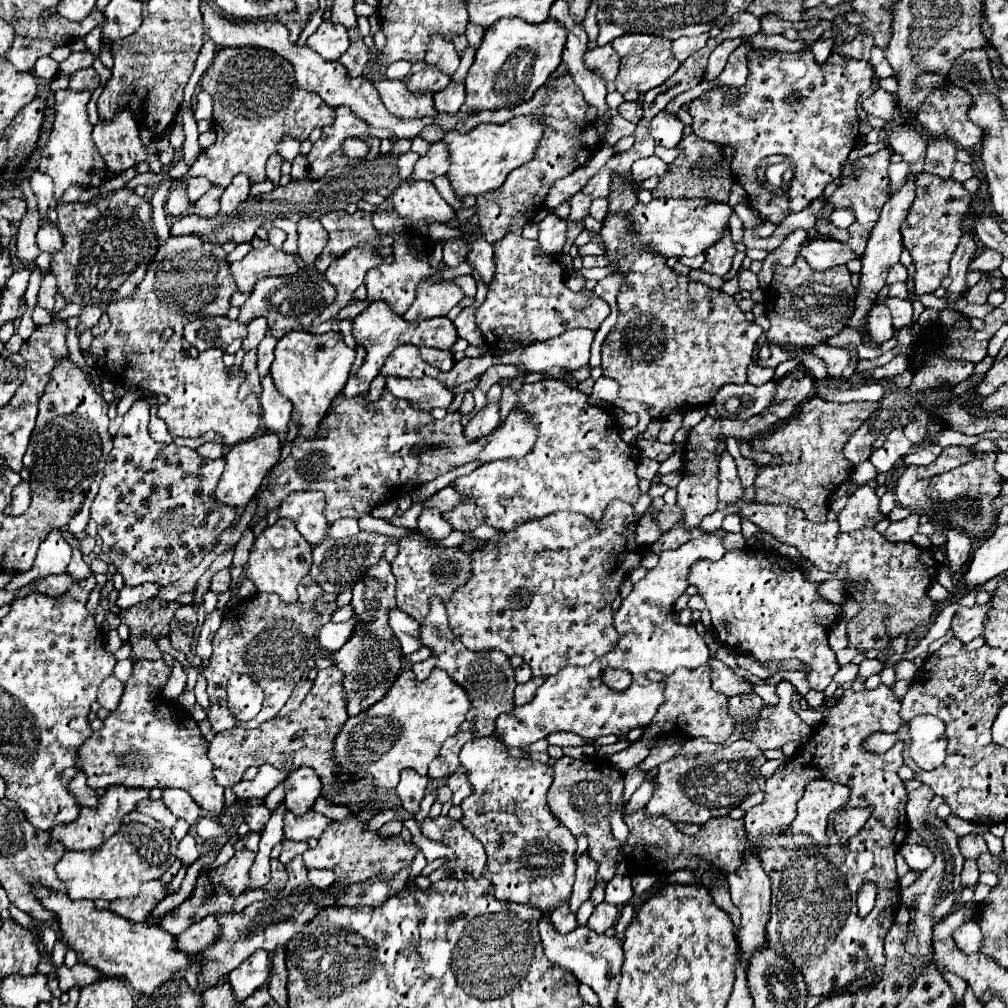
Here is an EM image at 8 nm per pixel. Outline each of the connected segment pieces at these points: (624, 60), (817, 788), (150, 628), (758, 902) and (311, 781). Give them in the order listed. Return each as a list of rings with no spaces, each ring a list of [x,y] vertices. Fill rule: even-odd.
[[[627,34],[627,36],[615,38],[613,48],[617,50],[617,54],[621,58],[621,72],[619,72],[617,80],[615,80],[615,88],[621,94],[625,94],[627,90],[647,92],[647,90],[663,84],[679,68],[679,62],[675,62],[673,56],[671,56],[671,40],[661,38],[661,36]]]
[[[813,780],[807,784],[803,798],[797,802],[797,818],[791,824],[791,834],[805,834],[823,844],[827,840],[827,816],[843,808],[849,800],[849,790],[843,784]]]
[[[141,602],[133,608],[125,610],[119,618],[131,630],[131,646],[133,646],[133,662],[139,658],[159,660],[161,652],[155,644],[155,638],[169,634],[169,622],[173,612],[179,608],[175,602]]]
[[[753,854],[747,856],[747,862],[743,862],[743,870],[737,870],[735,874],[727,876],[729,880],[729,892],[731,892],[731,900],[735,902],[735,906],[741,910],[741,948],[745,952],[745,958],[749,960],[753,950],[759,948],[763,944],[763,934],[765,934],[765,924],[769,922],[769,904],[771,904],[771,880],[765,874],[765,870],[761,868],[759,858],[755,858]]]
[[[309,766],[293,770],[285,780],[285,806],[295,816],[309,812],[319,794],[321,794],[319,776]]]

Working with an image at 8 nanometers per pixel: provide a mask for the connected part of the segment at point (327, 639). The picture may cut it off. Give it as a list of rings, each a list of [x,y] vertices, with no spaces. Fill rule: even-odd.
[[[347,620],[343,624],[325,624],[323,630],[319,632],[319,644],[321,648],[329,648],[329,650],[341,650],[347,642],[347,638],[351,638],[355,630],[355,620]]]

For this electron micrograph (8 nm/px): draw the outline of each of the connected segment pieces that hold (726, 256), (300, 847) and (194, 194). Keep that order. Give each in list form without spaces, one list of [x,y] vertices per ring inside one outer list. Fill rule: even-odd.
[[[727,234],[727,238],[719,238],[719,242],[715,242],[715,246],[711,246],[711,250],[707,250],[707,260],[703,264],[701,270],[709,272],[709,274],[717,274],[717,276],[725,276],[731,270],[731,262],[735,256],[735,244],[731,240],[731,234]]]
[[[283,840],[283,850],[281,850],[279,860],[281,860],[283,864],[287,864],[287,862],[291,862],[295,856],[303,854],[303,850],[307,850],[307,848],[309,848],[307,842],[291,842],[291,840]]]
[[[189,178],[187,180],[187,188],[189,188],[187,190],[189,200],[195,202],[195,200],[199,200],[199,196],[203,196],[211,188],[211,184],[205,178]]]

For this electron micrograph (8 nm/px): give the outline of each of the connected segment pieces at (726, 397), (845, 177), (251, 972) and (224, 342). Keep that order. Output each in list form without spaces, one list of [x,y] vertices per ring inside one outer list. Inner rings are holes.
[[[767,382],[763,386],[753,384],[727,384],[713,400],[717,414],[721,418],[731,420],[749,420],[751,416],[765,410],[775,394],[775,382]]]
[[[883,148],[871,156],[863,156],[855,162],[843,162],[843,170],[841,170],[841,184],[837,186],[837,190],[831,194],[829,198],[829,204],[833,210],[837,208],[853,208],[857,220],[855,224],[851,224],[849,228],[845,230],[837,230],[829,224],[827,218],[821,218],[815,226],[815,230],[819,234],[829,234],[833,236],[835,240],[839,242],[845,242],[851,246],[851,250],[857,254],[857,256],[863,256],[863,250],[867,246],[867,238],[871,236],[871,230],[875,226],[875,222],[879,220],[879,210],[883,208],[883,204],[889,200],[889,194],[885,194],[885,188],[889,186],[887,184],[887,166],[889,166],[889,158],[891,158],[891,150],[889,148]]]
[[[257,950],[251,958],[247,958],[239,968],[235,968],[229,974],[229,984],[233,988],[233,998],[235,1002],[243,1002],[249,998],[257,988],[261,988],[271,970],[271,960],[265,950]]]
[[[207,316],[187,326],[189,328],[185,328],[185,340],[199,352],[207,348],[225,350],[233,340],[243,340],[247,336],[247,326],[239,324],[237,320],[229,320],[227,316]]]

